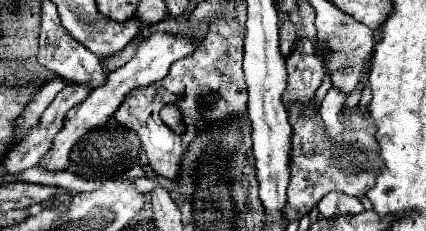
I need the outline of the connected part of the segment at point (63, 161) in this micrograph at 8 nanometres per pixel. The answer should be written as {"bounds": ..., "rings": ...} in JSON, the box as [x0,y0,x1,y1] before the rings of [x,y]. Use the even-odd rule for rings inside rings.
{"bounds":[39,32,195,172],"rings":[[[153,32],[151,36],[147,36],[147,40],[143,40],[137,48],[137,54],[133,56],[133,60],[129,60],[123,68],[113,70],[105,84],[101,84],[99,88],[91,90],[91,94],[77,106],[73,106],[67,114],[65,114],[65,122],[61,132],[53,138],[53,144],[49,148],[49,152],[39,160],[39,166],[49,170],[49,172],[59,172],[59,170],[67,170],[69,164],[69,150],[71,146],[87,132],[91,132],[93,128],[105,126],[107,120],[113,116],[113,112],[119,108],[119,104],[123,102],[123,98],[127,98],[127,94],[135,88],[159,82],[167,76],[169,68],[173,62],[189,56],[195,50],[195,38],[191,36],[183,36],[183,34],[169,34],[169,32]]]}

